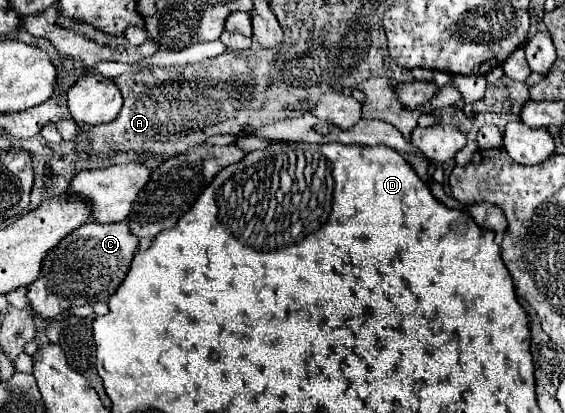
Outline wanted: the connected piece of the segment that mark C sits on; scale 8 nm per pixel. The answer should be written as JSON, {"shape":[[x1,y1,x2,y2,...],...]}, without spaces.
{"shape":[[93,220,83,224,45,256,39,278,27,288,31,308,35,310,37,316,57,318,57,314,71,306,81,304,93,306,95,302,107,302,109,296,119,288,123,278,127,276,137,248,139,238,131,236,127,222,99,224]]}

